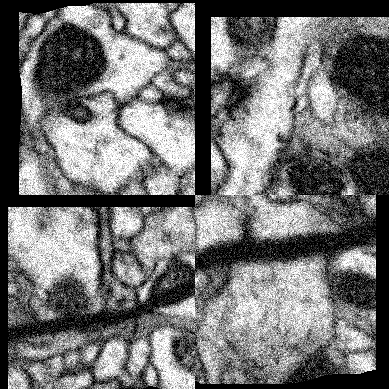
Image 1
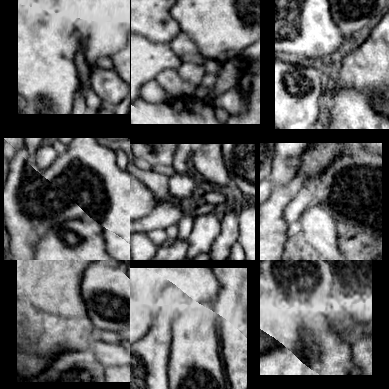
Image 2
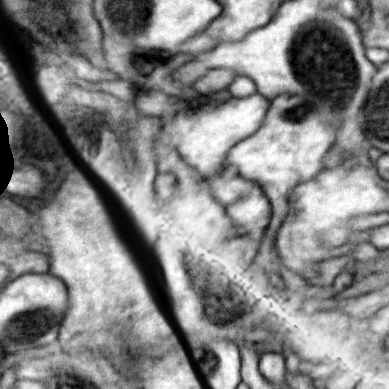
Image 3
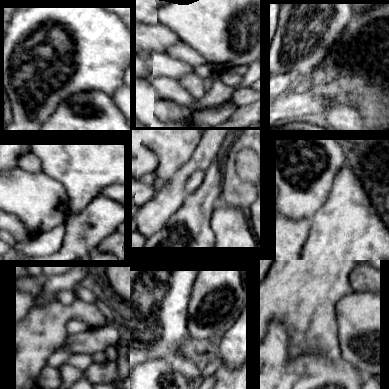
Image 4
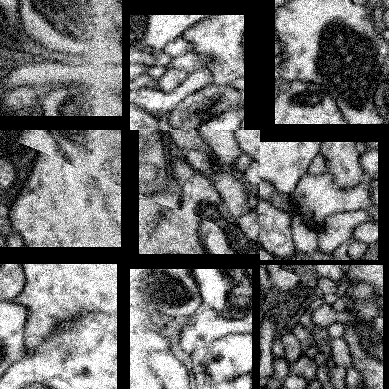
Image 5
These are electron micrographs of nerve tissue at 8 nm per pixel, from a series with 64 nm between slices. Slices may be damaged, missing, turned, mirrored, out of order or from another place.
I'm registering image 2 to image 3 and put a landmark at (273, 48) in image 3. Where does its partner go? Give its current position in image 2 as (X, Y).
(122, 197)

